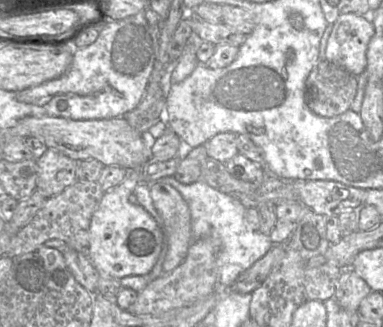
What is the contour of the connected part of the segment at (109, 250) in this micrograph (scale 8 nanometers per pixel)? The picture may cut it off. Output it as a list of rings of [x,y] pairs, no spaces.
[[[125,168],[125,179],[106,191],[95,209],[89,228],[88,257],[100,276],[121,279],[147,276],[161,250],[161,232],[153,217],[138,203],[133,192],[140,183],[140,170]]]

